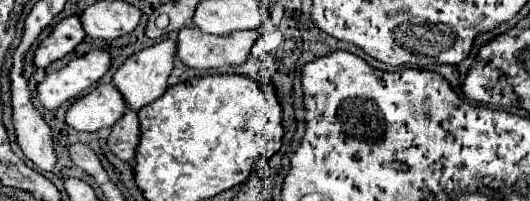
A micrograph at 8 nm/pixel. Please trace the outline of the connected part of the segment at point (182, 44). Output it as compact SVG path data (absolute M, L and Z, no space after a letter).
M184 27L178 33L176 57L192 69L216 69L240 65L258 39L258 31L234 31L232 35L208 35L196 27Z

